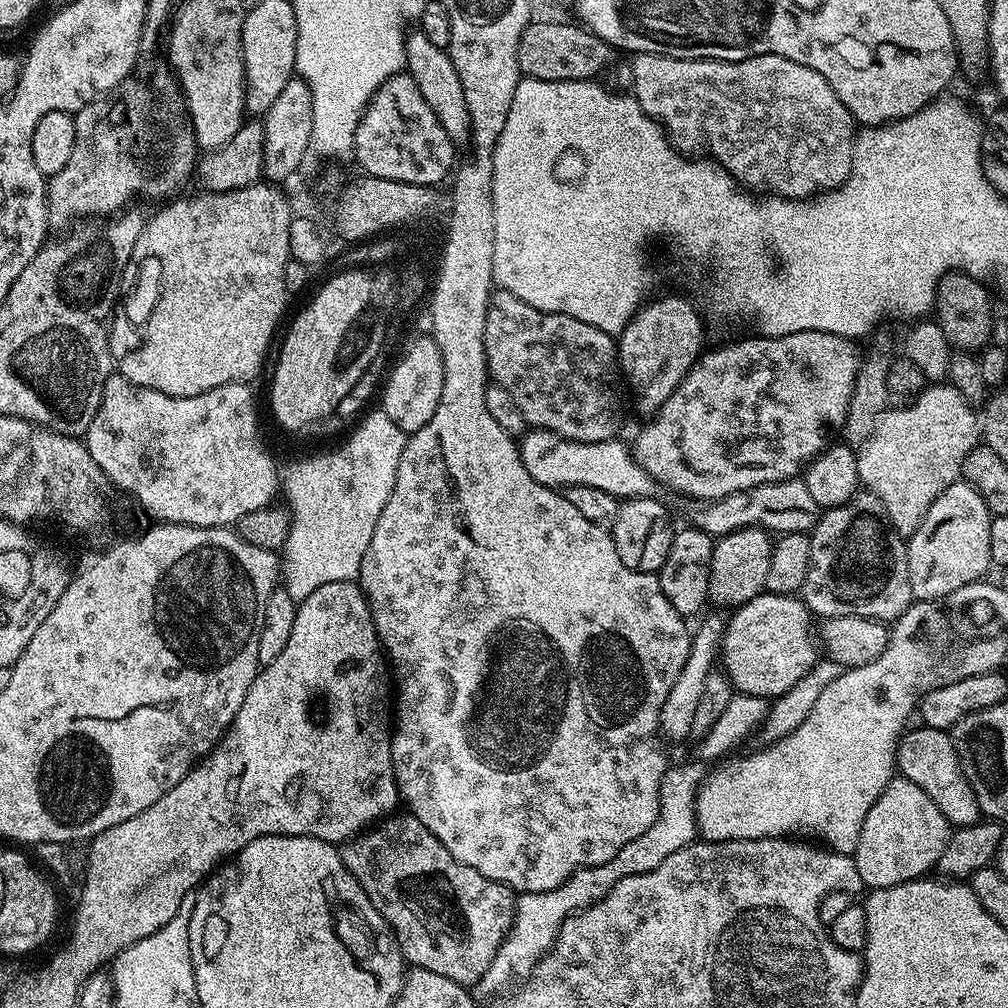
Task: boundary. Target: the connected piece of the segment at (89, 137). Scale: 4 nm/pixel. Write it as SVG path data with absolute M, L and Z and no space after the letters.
M163 71L154 73L152 80L145 84L129 83L113 104L104 104L103 99L93 100L75 113L74 151L71 152L66 166L62 166L62 170L51 176L46 184L48 222L53 229L67 229L73 222L80 222L85 218L111 217L125 206L131 205L128 203L135 196L146 194L171 197L175 188L180 188L188 179L193 179L198 163L196 135L192 133L192 126L186 115L180 85L176 83L171 71Z

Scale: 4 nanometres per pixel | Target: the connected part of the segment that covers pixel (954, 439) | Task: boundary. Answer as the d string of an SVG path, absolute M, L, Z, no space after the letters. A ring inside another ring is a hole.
M936 382L925 387L905 408L889 407L874 426L874 434L855 453L859 483L872 492L886 506L886 514L898 535L912 536L926 518L926 510L950 485L961 479L960 471L966 462L966 454L974 450L982 436L982 424L978 412L957 388L948 382Z

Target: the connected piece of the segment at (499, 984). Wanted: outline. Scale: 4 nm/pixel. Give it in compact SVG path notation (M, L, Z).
M673 763L662 778L660 787L660 809L658 818L646 834L638 834L634 842L626 842L610 862L599 864L593 868L581 868L562 886L545 892L525 892L516 897L516 916L512 919L512 928L507 938L502 942L494 962L486 970L478 985L478 992L481 997L492 998L503 993L509 987L512 980L512 968L519 964L531 966L540 959L544 953L552 949L556 936L560 933L560 926L568 917L575 912L588 907L589 904L600 900L611 888L622 878L642 874L654 870L670 854L682 850L685 846L697 839L698 829L696 826L696 789L700 787L705 779L705 769L700 769L696 764Z

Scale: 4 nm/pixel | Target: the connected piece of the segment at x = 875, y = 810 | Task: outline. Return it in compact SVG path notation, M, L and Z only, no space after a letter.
M893 778L886 790L882 790L878 802L870 806L866 822L862 822L862 834L858 834L854 853L855 875L860 876L868 890L927 877L935 869L938 858L942 858L949 835L949 822L942 810L930 802L930 797L918 790L914 782Z

